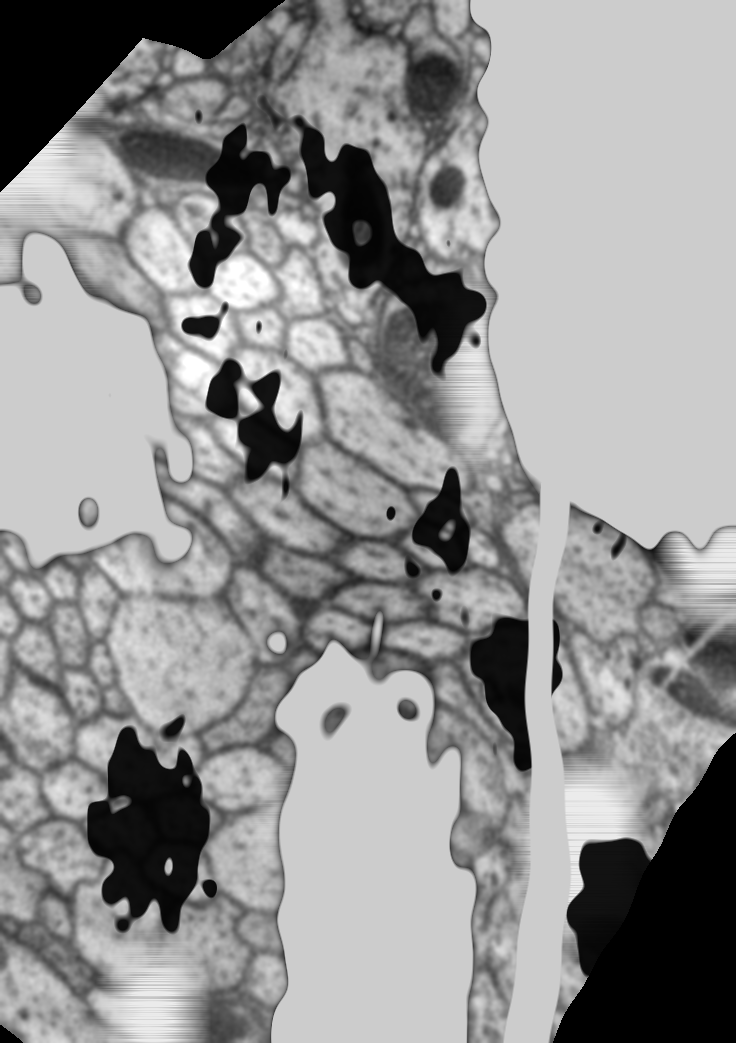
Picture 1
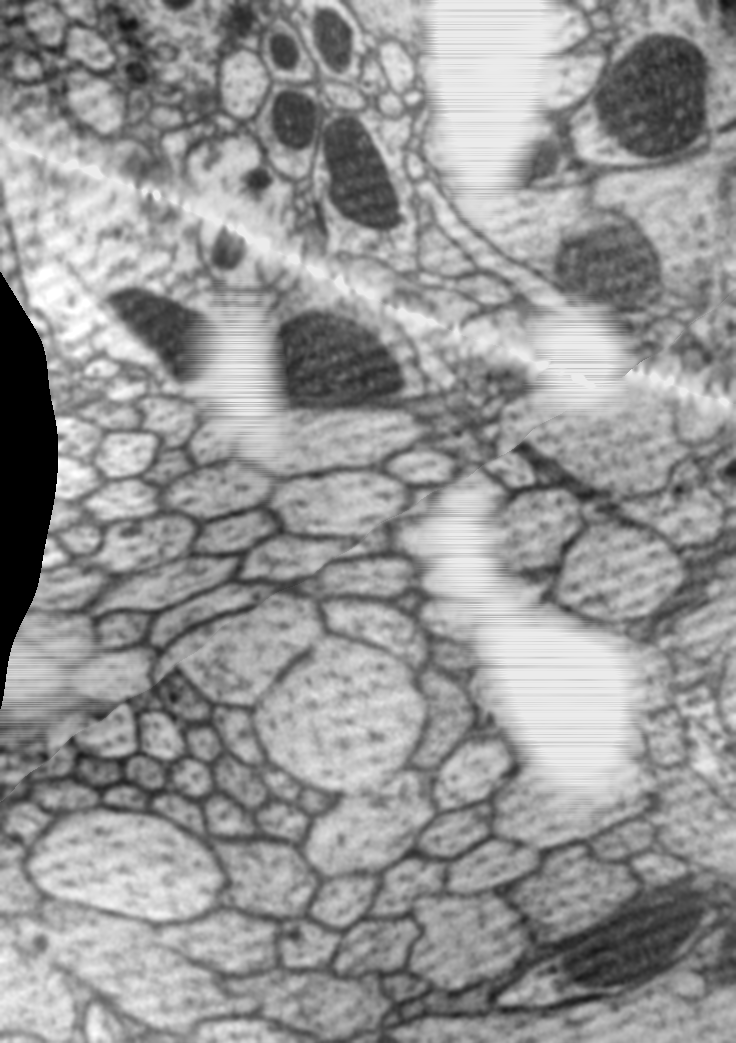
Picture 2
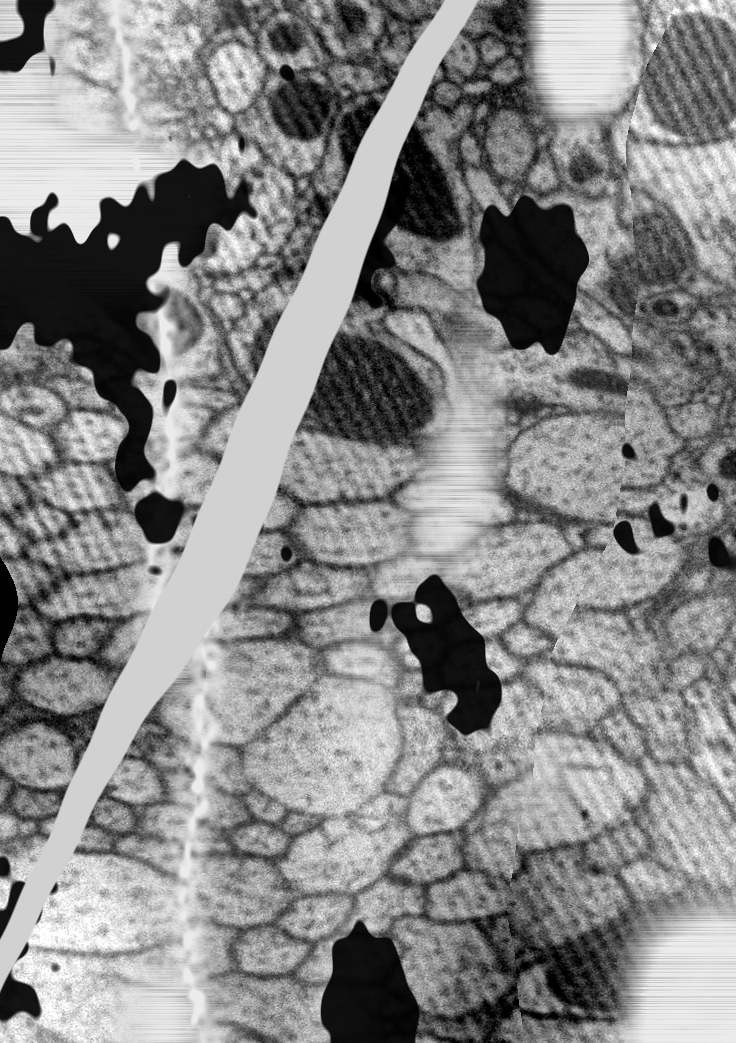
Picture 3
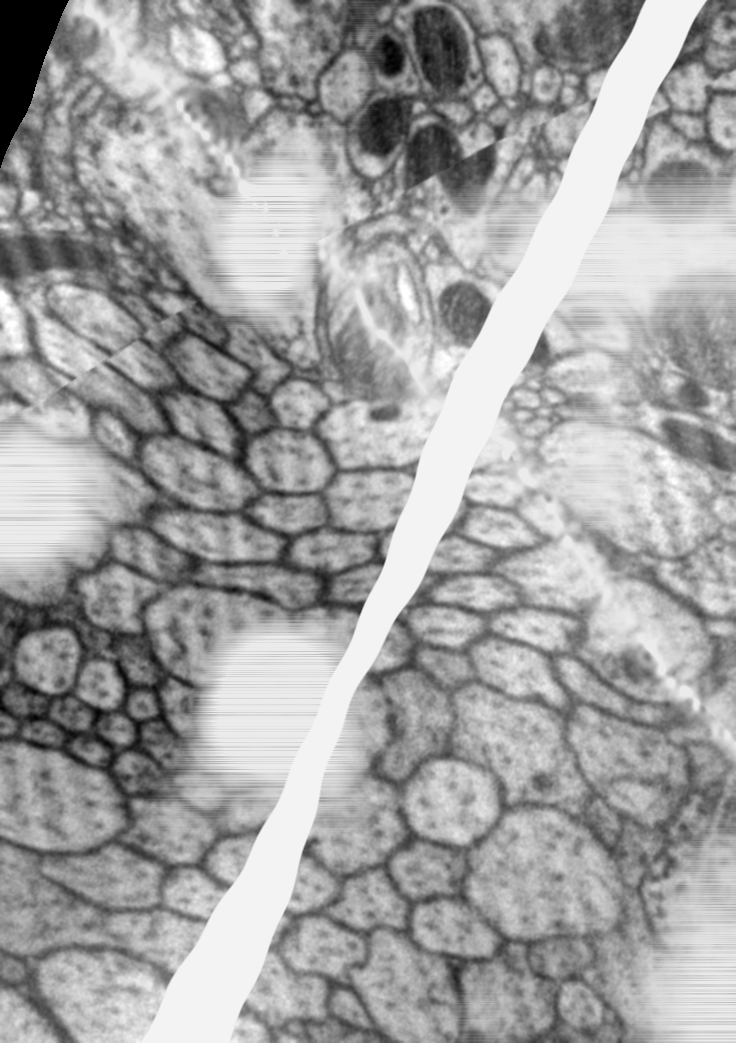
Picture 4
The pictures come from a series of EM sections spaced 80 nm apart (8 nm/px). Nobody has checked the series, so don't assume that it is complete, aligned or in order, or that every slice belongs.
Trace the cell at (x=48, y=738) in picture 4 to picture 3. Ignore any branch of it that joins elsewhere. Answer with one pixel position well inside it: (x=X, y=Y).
(x=88, y=838)

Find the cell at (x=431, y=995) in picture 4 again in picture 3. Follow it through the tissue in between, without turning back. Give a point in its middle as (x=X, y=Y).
(x=450, y=969)

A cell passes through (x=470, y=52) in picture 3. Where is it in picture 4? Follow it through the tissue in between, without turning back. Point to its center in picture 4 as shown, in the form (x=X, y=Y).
(x=501, y=68)

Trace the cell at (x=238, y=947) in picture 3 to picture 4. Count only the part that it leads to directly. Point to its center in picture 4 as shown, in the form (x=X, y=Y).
(x=192, y=893)

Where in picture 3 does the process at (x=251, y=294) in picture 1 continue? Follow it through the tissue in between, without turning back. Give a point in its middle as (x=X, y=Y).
(x=84, y=436)

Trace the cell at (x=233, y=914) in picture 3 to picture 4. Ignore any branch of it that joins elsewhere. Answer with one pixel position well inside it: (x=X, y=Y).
(x=176, y=835)

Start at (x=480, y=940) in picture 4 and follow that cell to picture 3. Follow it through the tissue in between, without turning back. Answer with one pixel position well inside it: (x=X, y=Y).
(x=468, y=896)

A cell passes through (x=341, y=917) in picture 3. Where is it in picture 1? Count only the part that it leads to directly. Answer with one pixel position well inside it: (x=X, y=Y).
(x=70, y=790)

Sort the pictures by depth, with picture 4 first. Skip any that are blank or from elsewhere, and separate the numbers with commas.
4, 1, 2, 3

